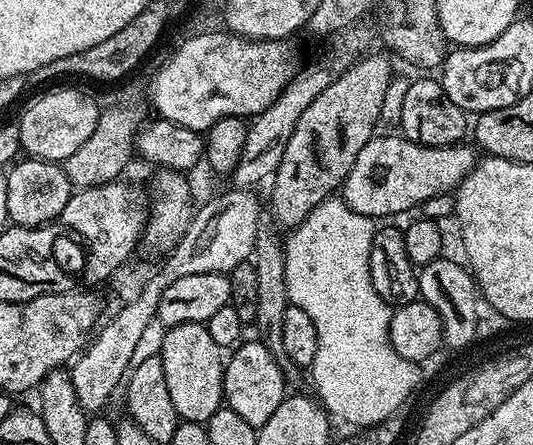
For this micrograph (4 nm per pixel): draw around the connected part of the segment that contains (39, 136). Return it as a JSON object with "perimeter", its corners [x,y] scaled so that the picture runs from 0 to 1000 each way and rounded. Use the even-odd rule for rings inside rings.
{"perimeter":[[[99,202],[94,211],[66,222],[30,276],[39,308],[39,335],[56,355],[120,366],[133,342],[148,342],[148,333],[156,333],[163,306],[178,297],[178,279],[188,258],[186,236],[171,213],[158,211],[152,202]]]}

